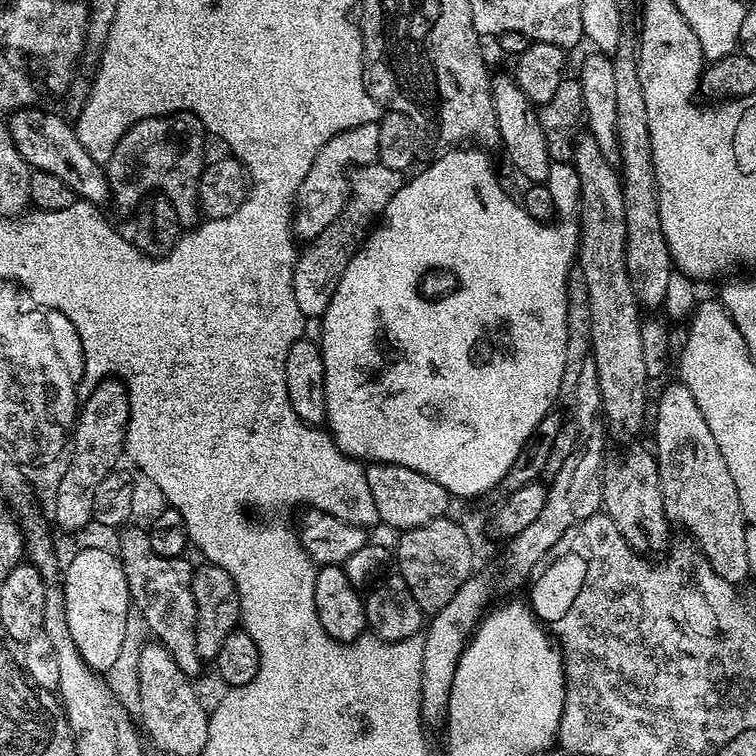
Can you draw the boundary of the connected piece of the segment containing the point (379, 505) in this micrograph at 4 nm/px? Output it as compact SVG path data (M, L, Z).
M369 463L366 468L366 482L370 486L370 494L374 498L371 507L380 515L384 524L395 530L407 530L426 526L426 522L434 522L440 516L448 516L448 500L450 493L434 478L426 478L426 474L418 474L418 470L410 470L397 464Z

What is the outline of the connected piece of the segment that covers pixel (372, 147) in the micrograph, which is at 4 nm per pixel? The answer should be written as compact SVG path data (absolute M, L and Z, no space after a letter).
M379 123L354 126L330 138L330 142L326 142L326 146L318 150L310 166L310 174L306 174L302 186L296 191L296 208L300 211L308 208L308 212L297 211L294 216L294 232L301 241L312 240L322 234L322 230L326 230L330 222L345 215L350 195L350 169L353 166L377 163L378 136Z

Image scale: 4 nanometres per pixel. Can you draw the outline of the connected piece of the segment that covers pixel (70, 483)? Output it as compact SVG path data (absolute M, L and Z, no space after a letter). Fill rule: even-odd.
M120 383L120 392L100 392L96 400L108 400L108 404L100 404L100 412L96 412L96 404L81 403L77 411L77 421L73 427L70 440L72 454L60 481L56 484L56 497L52 500L52 516L56 524L64 532L80 532L87 524L93 523L92 507L94 493L102 478L117 469L125 451L125 430L129 424L129 396L127 385ZM100 416L100 420L96 420Z

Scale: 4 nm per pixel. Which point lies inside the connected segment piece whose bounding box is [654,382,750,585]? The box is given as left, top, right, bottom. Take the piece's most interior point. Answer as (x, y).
(698, 493)

